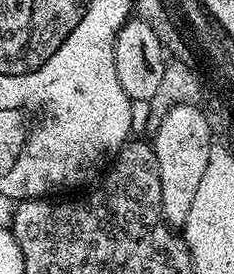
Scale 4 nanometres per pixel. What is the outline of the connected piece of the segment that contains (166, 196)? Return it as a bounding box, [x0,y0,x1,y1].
[151,103,214,229]

